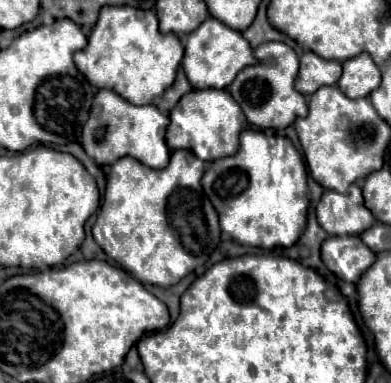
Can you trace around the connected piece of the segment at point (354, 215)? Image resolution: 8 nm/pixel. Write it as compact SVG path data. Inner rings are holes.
M353 184L345 194L333 190L323 192L317 204L317 220L325 232L337 236L361 234L375 222L371 210L363 204L363 194L357 184Z

